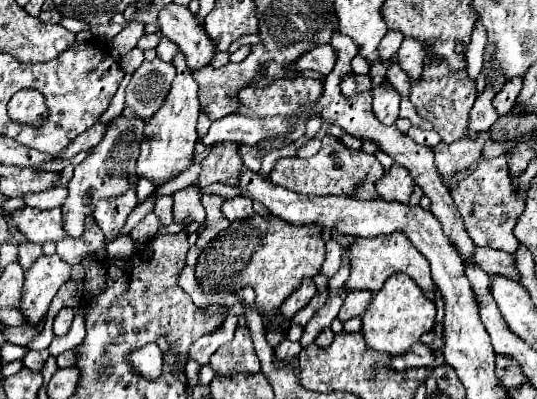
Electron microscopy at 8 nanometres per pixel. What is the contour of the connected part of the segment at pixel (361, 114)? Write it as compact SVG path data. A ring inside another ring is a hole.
M334 31L334 39L332 39L332 47L338 51L338 61L336 61L336 67L332 69L332 73L326 77L326 83L324 83L324 91L322 91L322 97L318 97L316 103L310 103L306 105L306 113L310 117L314 115L320 115L322 121L328 121L328 123L334 123L338 127L342 127L346 133L350 133L352 137L356 139L366 139L366 141L372 141L378 145L380 151L384 151L386 155L390 155L398 165L406 167L412 175L412 179L416 181L416 185L424 191L424 195L430 199L432 207L430 207L430 213L442 223L442 229L444 233L448 235L448 239L456 245L460 257L470 257L470 251L474 251L474 243L470 243L470 237L466 235L466 229L462 227L462 219L458 215L458 209L450 197L450 191L442 185L442 179L440 179L440 173L434 165L434 153L428 149L428 147L422 147L418 143L414 143L408 135L400 133L396 127L386 127L382 125L376 115L374 115L374 109L372 109L372 99L374 99L374 93L372 89L370 91L362 91L354 97L344 97L342 91L340 91L340 81L342 78L350 73L353 73L351 68L351 61L358 55L360 47L346 35Z

